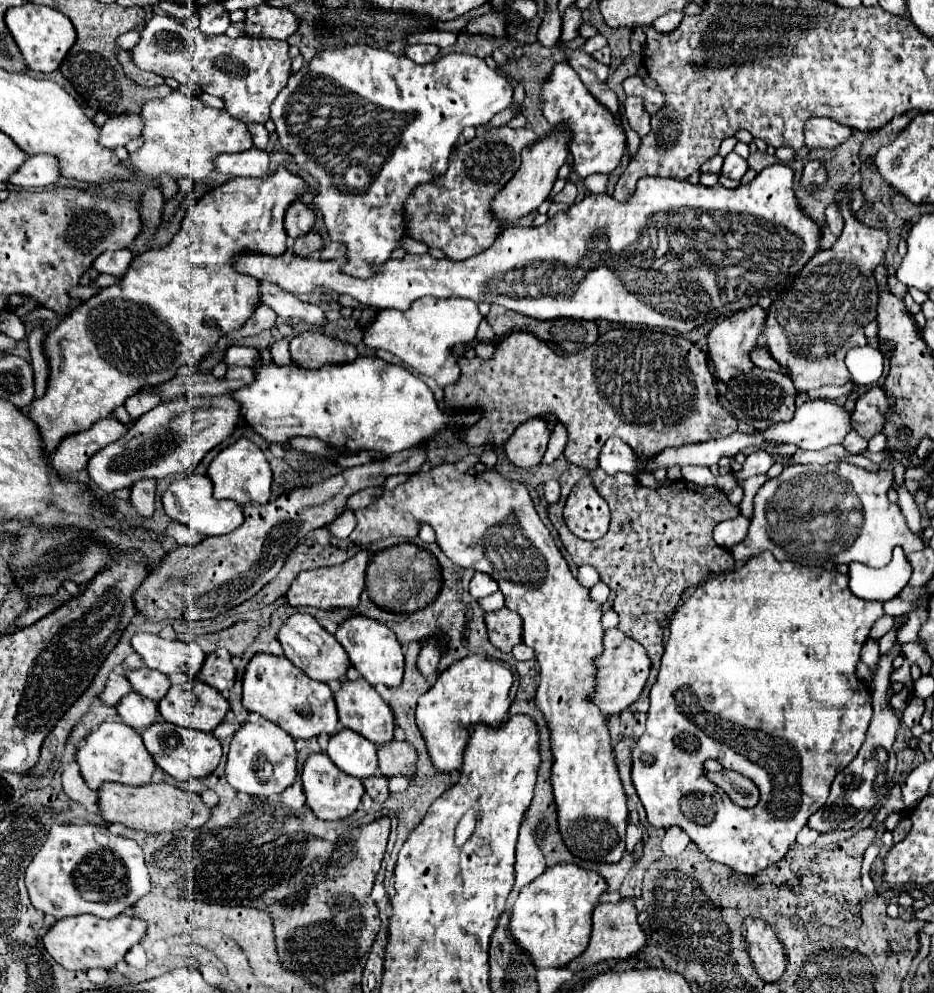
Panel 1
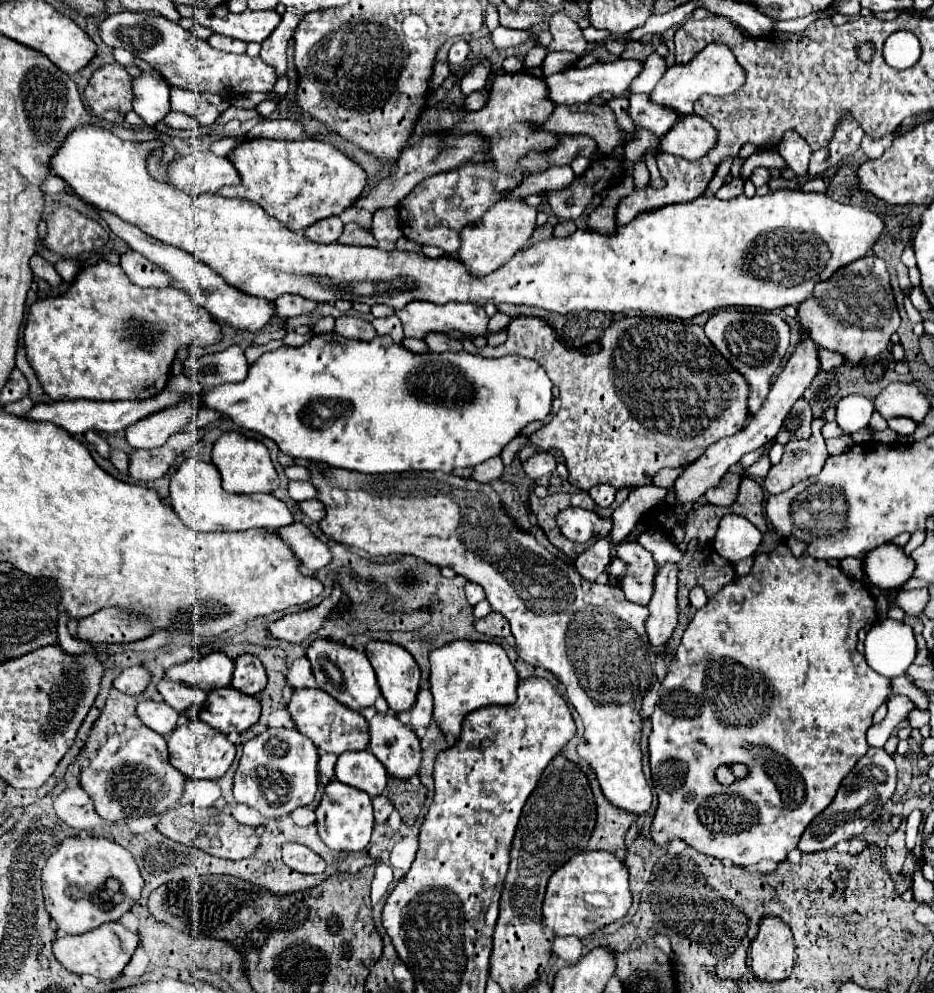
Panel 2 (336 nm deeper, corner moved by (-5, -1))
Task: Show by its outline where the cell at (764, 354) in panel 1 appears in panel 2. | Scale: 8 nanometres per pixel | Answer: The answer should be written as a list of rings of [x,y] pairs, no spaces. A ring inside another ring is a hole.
[[[818,348],[818,358],[820,358],[822,370],[830,370],[830,368],[834,368],[834,366],[838,366],[838,364],[844,362],[844,358],[840,358],[838,354],[828,352],[828,350],[822,350],[822,348]]]

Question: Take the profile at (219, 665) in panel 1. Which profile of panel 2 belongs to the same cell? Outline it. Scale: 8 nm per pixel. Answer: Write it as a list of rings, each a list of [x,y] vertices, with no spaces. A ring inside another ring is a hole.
[[[242,654],[234,660],[234,674],[232,674],[232,688],[244,694],[258,694],[266,686],[266,670],[262,662],[252,654]]]

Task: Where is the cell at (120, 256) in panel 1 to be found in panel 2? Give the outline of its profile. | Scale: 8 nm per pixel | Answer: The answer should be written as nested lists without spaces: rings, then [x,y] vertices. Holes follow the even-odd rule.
[[[134,250],[120,254],[120,266],[128,276],[128,280],[132,280],[136,286],[142,286],[142,288],[148,288],[148,286],[162,288],[172,282],[168,274],[164,274],[164,270],[160,270],[158,266],[152,266],[152,262],[148,262],[140,252],[134,252]]]

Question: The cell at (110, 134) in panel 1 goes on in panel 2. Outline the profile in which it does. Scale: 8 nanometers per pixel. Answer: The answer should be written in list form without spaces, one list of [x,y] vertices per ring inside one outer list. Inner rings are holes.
[[[148,72],[134,78],[132,106],[146,126],[156,126],[170,112],[168,100],[170,100],[170,88],[164,82],[164,78]]]

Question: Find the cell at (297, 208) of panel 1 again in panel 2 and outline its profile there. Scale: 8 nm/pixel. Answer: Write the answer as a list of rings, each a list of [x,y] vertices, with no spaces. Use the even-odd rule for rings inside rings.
[[[330,216],[330,218],[324,218],[324,220],[308,226],[304,230],[304,236],[312,242],[318,242],[318,244],[330,244],[342,234],[342,226],[344,224],[338,216]]]

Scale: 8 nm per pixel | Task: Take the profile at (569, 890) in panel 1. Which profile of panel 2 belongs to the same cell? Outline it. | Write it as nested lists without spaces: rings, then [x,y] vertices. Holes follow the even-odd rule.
[[[586,852],[576,854],[576,858],[570,858],[552,874],[542,904],[542,918],[556,936],[584,938],[606,924],[620,920],[630,904],[632,896],[628,890],[626,866],[612,852]]]

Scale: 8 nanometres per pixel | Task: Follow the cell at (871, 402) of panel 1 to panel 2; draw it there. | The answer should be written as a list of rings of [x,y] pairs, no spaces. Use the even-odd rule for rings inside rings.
[[[890,418],[890,420],[888,420],[888,428],[894,430],[896,434],[906,434],[906,436],[910,436],[910,434],[914,434],[916,426],[918,426],[918,424],[912,422],[912,418]]]

